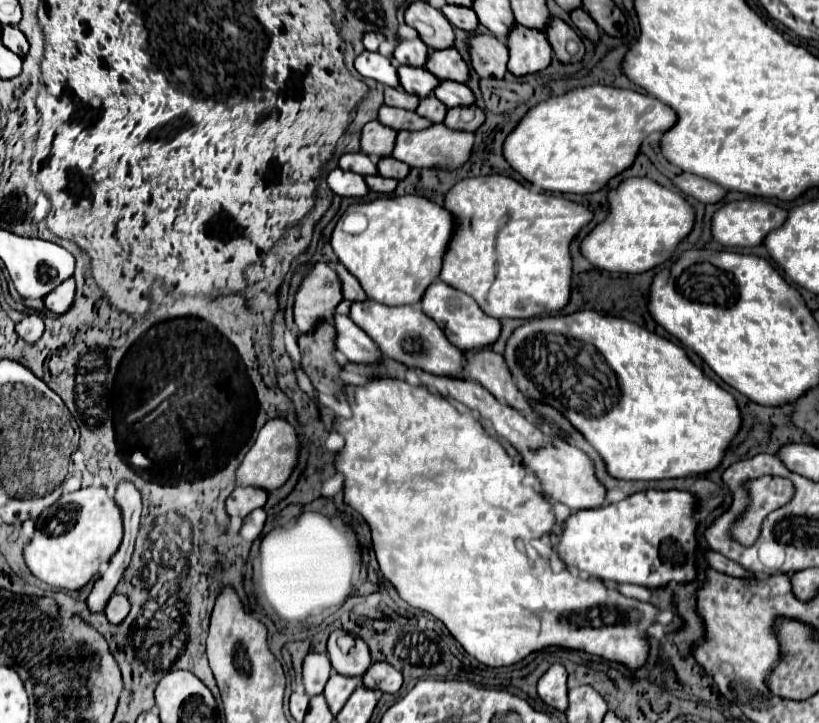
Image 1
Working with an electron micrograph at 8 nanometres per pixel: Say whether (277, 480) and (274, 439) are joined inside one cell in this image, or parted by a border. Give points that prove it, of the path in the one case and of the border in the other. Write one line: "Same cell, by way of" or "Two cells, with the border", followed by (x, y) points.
Same cell, by way of (274, 460)

